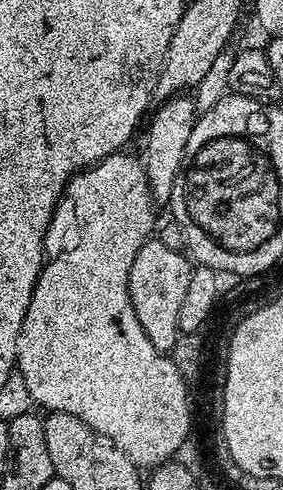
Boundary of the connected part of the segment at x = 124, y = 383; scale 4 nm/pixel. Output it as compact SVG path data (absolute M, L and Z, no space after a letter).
M122 150L116 152L113 156L103 158L97 164L86 168L84 172L78 172L77 175L69 179L69 184L65 187L65 192L61 195L61 200L57 203L57 209L53 211L53 217L49 223L49 229L45 235L45 254L46 259L39 278L35 282L35 290L31 294L31 302L27 306L27 314L23 318L23 326L19 330L19 342L17 343L17 363L16 371L20 372L23 380L30 390L34 405L45 407L49 412L66 412L75 414L87 426L91 426L99 434L103 434L127 458L134 464L145 470L152 470L166 462L172 461L173 456L185 444L185 439L189 436L189 426L191 430L191 414L183 407L183 394L181 393L181 372L177 370L172 359L168 355L153 345L147 338L143 326L139 326L139 318L135 318L135 310L131 306L129 297L129 271L131 262L135 254L145 245L146 239L152 237L155 232L155 223L153 224L153 211L155 205L149 197L149 183L145 177L145 165L140 159L128 156L128 151Z

